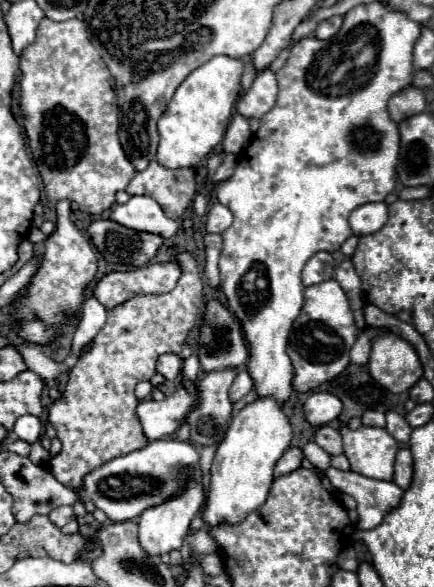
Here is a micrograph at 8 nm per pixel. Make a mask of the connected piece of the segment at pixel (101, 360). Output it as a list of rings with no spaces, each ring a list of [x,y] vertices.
[[[186,251],[178,253],[176,259],[182,265],[182,277],[170,293],[134,295],[126,303],[108,311],[106,325],[92,343],[88,343],[70,371],[62,397],[54,401],[48,411],[48,419],[62,441],[60,453],[48,461],[48,467],[60,483],[74,489],[78,495],[82,491],[82,481],[90,471],[148,443],[148,439],[140,435],[140,423],[136,423],[134,409],[138,399],[134,387],[138,381],[150,381],[156,373],[156,359],[162,353],[182,351],[204,303],[204,283],[196,259]]]

